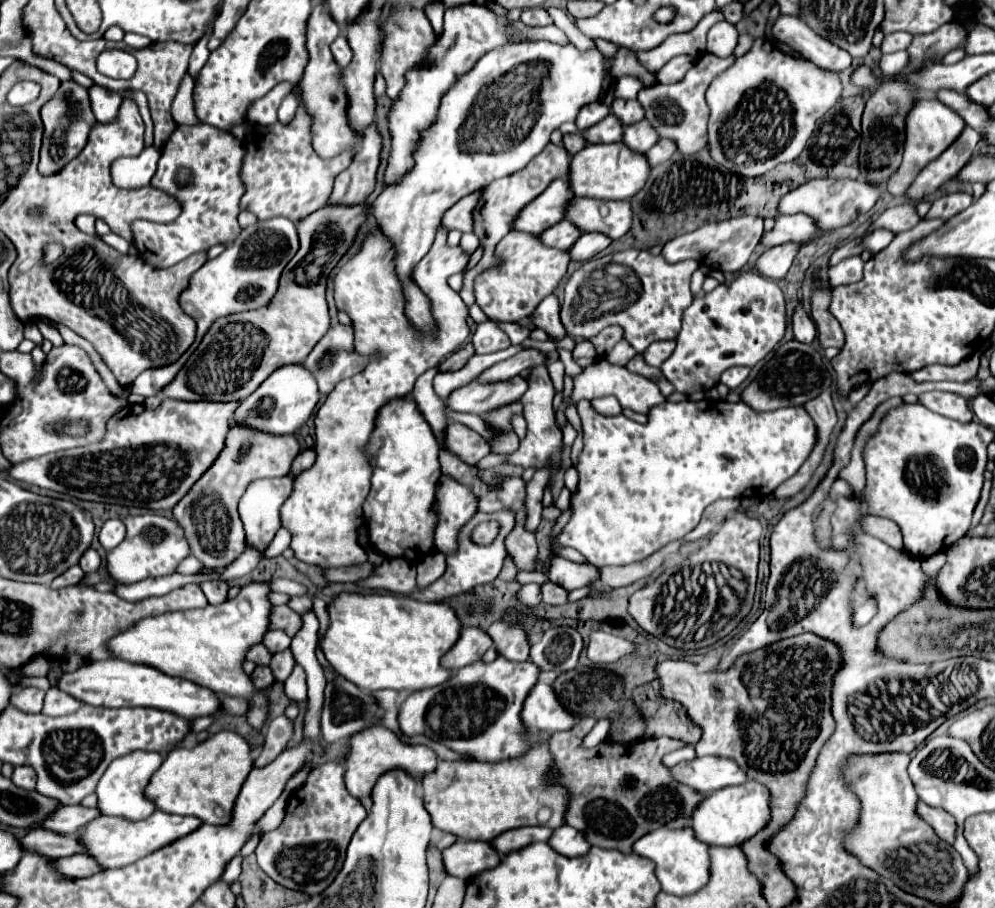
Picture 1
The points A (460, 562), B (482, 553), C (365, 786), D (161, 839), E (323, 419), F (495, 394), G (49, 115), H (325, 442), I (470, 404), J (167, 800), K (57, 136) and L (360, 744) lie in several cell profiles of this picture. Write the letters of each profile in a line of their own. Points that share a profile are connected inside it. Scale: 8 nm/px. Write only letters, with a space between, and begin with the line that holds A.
A B
C L
D
E H
F I
G K
J

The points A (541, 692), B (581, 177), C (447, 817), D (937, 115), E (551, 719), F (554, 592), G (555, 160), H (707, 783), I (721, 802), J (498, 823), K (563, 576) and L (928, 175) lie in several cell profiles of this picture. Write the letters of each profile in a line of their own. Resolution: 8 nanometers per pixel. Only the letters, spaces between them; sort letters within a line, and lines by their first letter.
A E
B
C J
D
F
G
H
I
K
L

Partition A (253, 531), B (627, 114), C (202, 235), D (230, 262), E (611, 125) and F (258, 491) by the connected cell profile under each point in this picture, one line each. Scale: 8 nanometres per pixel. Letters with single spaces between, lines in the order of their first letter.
A F
B
C
D
E

